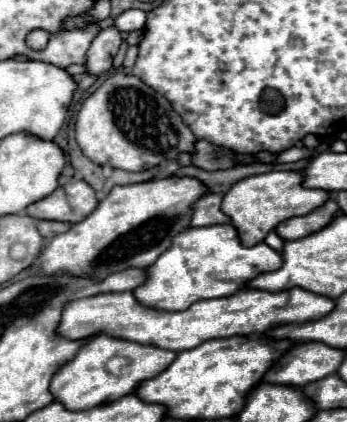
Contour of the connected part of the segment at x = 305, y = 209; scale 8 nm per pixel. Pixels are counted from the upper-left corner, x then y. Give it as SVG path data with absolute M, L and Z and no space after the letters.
M270 171L262 175L252 175L238 181L222 201L222 211L232 219L234 227L244 245L252 247L266 239L270 231L276 229L286 219L308 215L330 199L330 191L322 189L304 189L300 185L300 171Z

